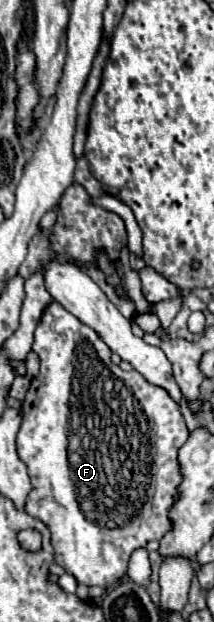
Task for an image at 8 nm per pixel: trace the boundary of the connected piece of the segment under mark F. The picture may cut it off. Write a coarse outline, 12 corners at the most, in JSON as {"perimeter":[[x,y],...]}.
{"perimeter":[[49,302],[25,512],[109,588],[171,530],[179,404]]}

